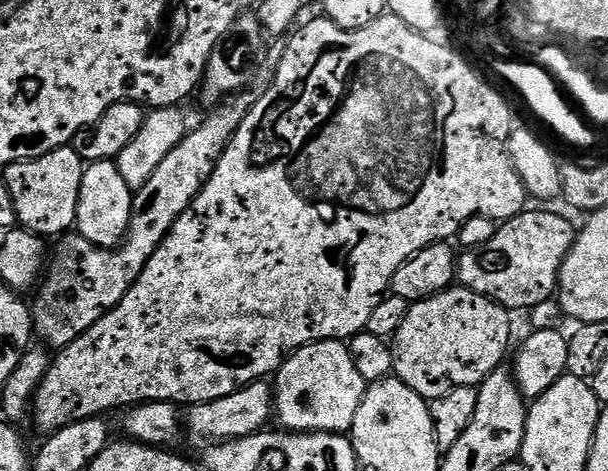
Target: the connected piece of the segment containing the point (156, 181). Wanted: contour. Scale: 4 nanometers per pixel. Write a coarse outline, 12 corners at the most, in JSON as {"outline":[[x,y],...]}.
{"outline":[[260,92],[228,95],[134,192],[127,237],[56,242],[33,331],[62,349],[129,293]]}

